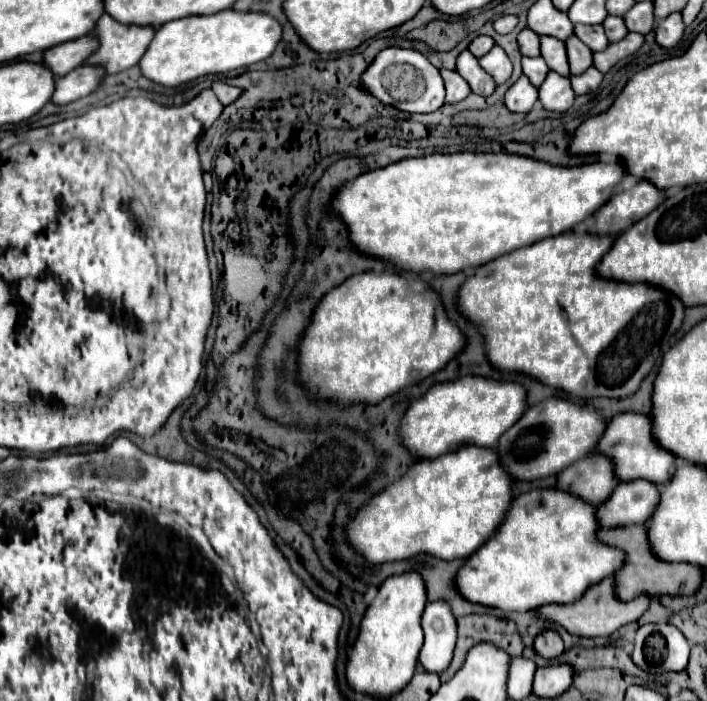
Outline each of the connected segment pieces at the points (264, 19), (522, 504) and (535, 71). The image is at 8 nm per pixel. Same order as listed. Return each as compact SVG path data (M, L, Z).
M224 9L212 15L192 15L180 21L168 21L156 31L148 51L140 59L142 73L166 87L180 87L200 75L226 73L248 67L270 57L282 41L282 25L262 11Z
M532 489L518 495L508 511L508 521L500 525L500 533L496 533L488 545L482 545L476 555L468 557L464 567L458 571L458 591L472 603L504 611L530 611L548 603L568 603L580 599L588 587L600 583L624 565L624 551L614 545L606 545L596 537L601 526L595 513L595 505L560 489Z
M522 57L522 69L524 69L524 75L536 85L540 87L542 81L546 79L548 75L548 65L544 61L544 57Z

